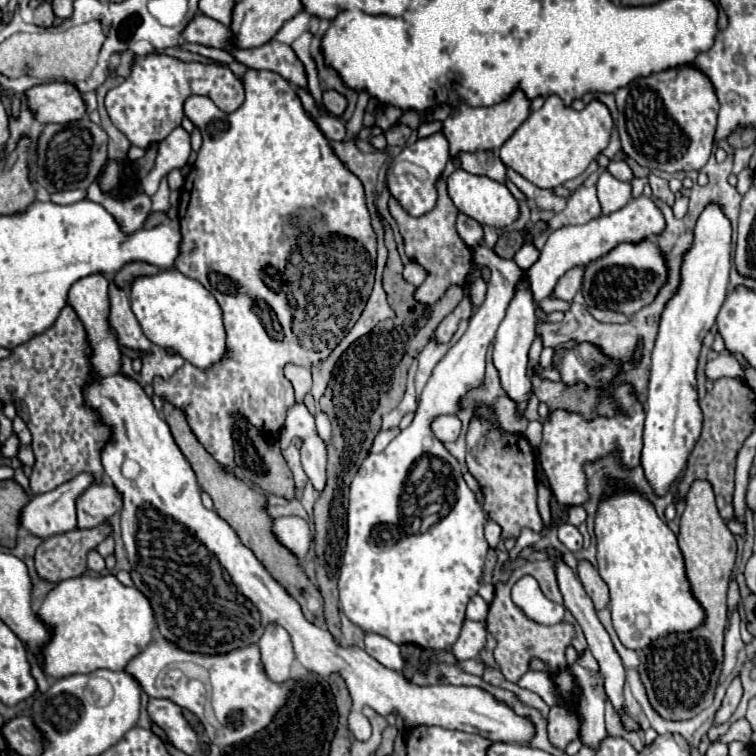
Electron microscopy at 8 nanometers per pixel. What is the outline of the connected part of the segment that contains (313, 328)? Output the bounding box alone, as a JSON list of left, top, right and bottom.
[153,69,377,467]

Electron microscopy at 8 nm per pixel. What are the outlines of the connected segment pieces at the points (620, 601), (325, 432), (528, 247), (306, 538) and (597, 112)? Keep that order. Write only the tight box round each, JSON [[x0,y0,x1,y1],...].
[[595,491,705,651],[315,411,332,445],[513,241,539,271],[273,517,313,559],[501,95,613,189]]

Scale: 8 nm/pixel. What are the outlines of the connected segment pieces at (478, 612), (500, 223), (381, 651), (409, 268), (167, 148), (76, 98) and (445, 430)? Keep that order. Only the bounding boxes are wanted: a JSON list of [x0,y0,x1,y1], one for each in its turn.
[[467,595,489,621],[447,169,519,229],[365,633,405,669],[403,263,425,285],[141,127,191,197],[25,81,87,123],[431,415,461,443]]

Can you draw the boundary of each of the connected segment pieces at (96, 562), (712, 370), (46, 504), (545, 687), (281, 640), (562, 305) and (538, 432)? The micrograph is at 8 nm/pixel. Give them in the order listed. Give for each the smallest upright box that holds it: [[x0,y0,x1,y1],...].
[[87,549,105,573],[705,353,745,381],[21,473,95,539],[519,671,557,705],[259,623,295,683],[539,297,569,313],[524,421,542,450]]

